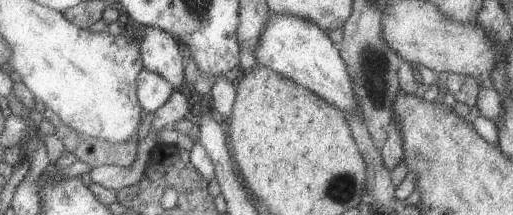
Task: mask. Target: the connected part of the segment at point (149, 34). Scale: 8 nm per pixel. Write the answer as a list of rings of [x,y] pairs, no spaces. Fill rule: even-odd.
[[[156,27],[145,28],[139,42],[144,69],[163,76],[174,91],[180,91],[185,82],[181,43]]]

